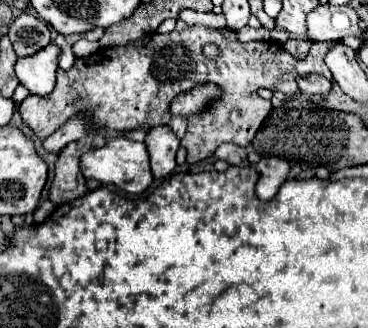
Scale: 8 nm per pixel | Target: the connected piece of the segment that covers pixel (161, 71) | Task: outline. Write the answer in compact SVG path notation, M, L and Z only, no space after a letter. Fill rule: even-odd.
M176 21L176 29L170 35L156 35L156 43L146 45L146 43L136 43L134 41L134 43L124 45L124 47L112 47L112 49L102 47L94 55L90 55L90 65L84 61L85 58L76 58L74 67L70 71L58 69L56 87L50 95L46 95L46 97L26 97L20 103L20 113L22 113L22 119L32 119L32 131L46 139L66 119L70 119L74 113L90 109L90 115L92 115L92 121L96 123L96 127L106 129L108 137L116 137L116 131L130 131L130 129L138 129L138 127L164 125L166 117L170 117L170 113L168 113L170 101L180 91L188 91L202 81L214 81L224 89L224 99L218 101L218 103L212 103L210 105L212 109L206 111L204 115L190 115L188 129L186 129L186 135L182 139L182 147L187 152L186 162L194 164L212 157L214 151L218 149L218 145L222 145L222 143L234 143L234 145L240 145L240 147L248 147L252 143L264 119L273 109L270 100L261 98L258 93L255 94L260 87L266 87L270 91L282 91L284 95L292 97L300 91L296 87L298 77L308 75L308 73L318 73L318 75L324 75L324 77L332 79L332 71L328 71L328 67L324 63L324 55L328 53L328 47L332 47L332 41L330 43L314 43L310 53L308 53L308 59L296 61L284 47L280 47L274 41L240 43L236 39L234 31L194 27L194 25L186 25L182 21ZM204 43L218 45L218 51L220 51L218 59L210 59L202 53Z

